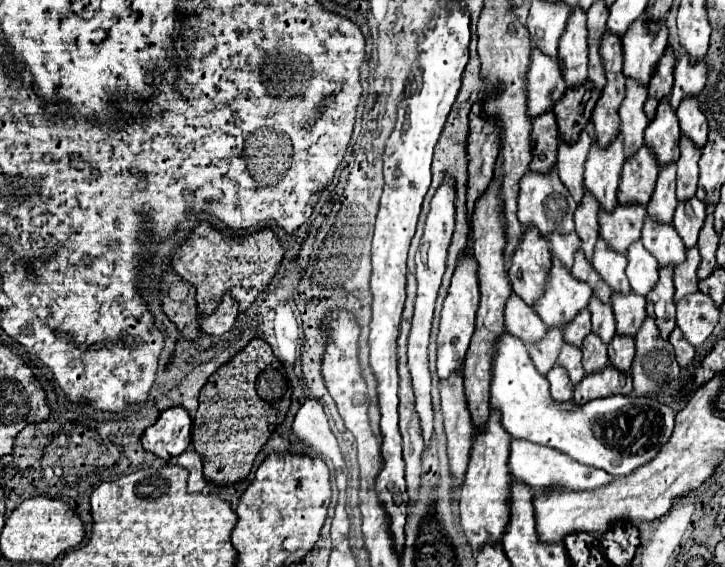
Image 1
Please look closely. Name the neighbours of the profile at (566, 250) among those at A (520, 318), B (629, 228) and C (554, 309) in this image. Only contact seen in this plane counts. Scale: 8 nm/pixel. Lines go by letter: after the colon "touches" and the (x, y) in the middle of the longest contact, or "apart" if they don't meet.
A: apart
B: apart
C: touches (561, 263)

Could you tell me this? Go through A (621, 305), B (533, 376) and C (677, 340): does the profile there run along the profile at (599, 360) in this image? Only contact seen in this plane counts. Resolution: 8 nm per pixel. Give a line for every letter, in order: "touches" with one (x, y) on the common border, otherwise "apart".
A: apart
B: apart
C: apart

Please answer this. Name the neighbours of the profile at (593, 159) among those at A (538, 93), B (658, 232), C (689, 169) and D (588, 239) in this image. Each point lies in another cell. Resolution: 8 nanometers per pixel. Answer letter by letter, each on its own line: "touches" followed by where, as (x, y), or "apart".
A: apart
B: apart
C: apart
D: touches (594, 199)

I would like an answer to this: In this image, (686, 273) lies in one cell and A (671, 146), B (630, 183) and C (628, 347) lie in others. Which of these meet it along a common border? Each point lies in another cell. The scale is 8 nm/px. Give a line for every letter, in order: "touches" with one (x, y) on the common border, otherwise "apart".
A: apart
B: apart
C: apart

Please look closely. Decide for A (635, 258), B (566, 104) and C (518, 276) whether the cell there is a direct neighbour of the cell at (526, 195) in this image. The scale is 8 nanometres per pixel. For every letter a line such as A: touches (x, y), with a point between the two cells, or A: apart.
A: apart
B: apart
C: touches (538, 231)

